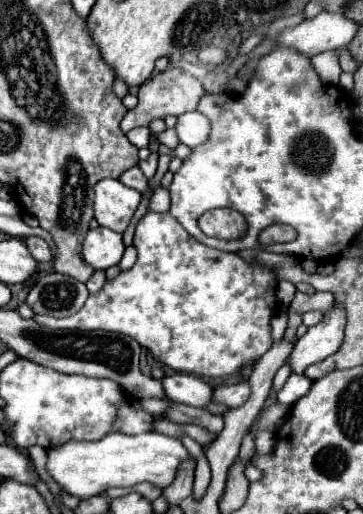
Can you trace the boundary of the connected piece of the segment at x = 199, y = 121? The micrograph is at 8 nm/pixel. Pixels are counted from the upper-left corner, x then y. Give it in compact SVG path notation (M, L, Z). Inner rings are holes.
M194 110L194 112L178 116L176 132L178 132L178 138L180 138L182 144L186 144L190 148L196 148L196 146L200 146L200 144L204 144L208 140L210 122L202 112Z

